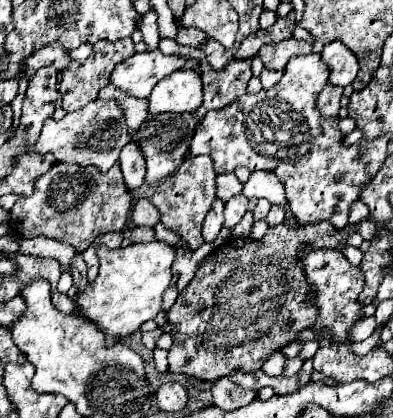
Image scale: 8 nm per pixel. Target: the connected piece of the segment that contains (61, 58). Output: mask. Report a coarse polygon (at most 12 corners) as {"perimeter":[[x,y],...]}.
{"perimeter":[[60,43],[32,53],[20,77],[32,77],[40,67],[64,69],[72,59]]}

